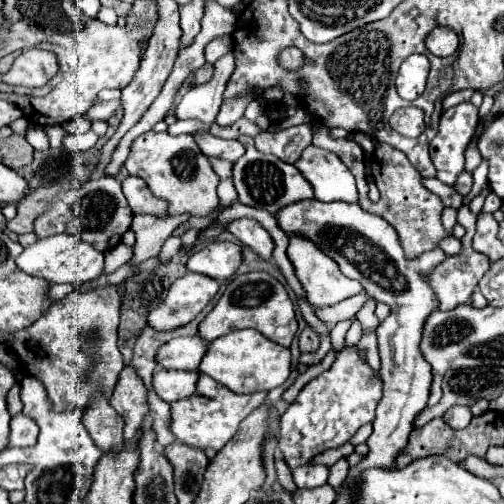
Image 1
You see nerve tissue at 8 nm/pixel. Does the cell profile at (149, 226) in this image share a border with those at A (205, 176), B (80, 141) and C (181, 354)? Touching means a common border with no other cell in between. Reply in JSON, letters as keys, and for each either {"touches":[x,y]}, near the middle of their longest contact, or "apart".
{"A":{"touches":[180,214]},"B":"apart","C":"apart"}

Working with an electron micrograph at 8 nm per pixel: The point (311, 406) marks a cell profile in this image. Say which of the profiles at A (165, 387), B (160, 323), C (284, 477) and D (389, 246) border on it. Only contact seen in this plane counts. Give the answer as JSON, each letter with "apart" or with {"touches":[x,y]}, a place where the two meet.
{"A":"apart","B":"apart","C":{"touches":[289,469]},"D":{"touches":[380,398]}}

